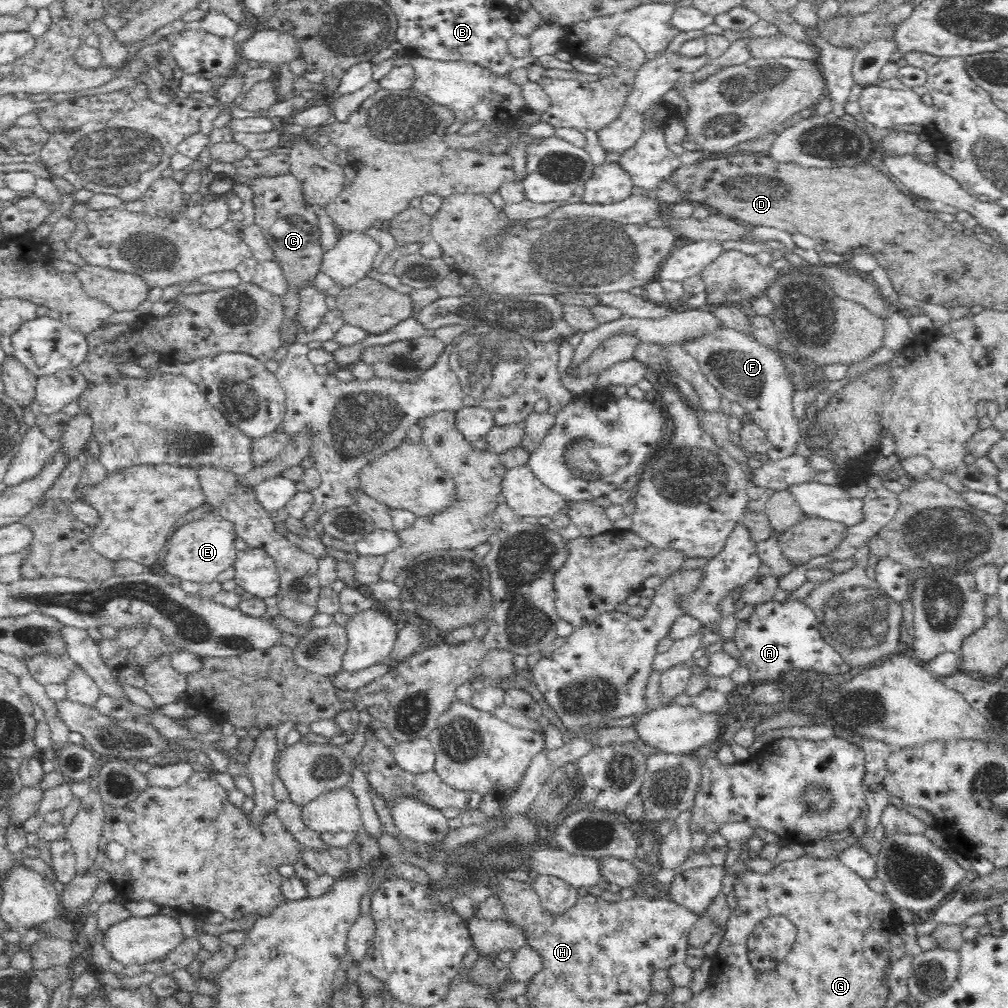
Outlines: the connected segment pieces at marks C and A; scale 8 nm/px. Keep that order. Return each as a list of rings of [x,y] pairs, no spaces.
[[[288,174],[275,178],[258,178],[248,184],[254,193],[255,224],[262,230],[267,244],[272,248],[278,265],[281,266],[285,276],[287,287],[281,296],[284,308],[284,320],[280,326],[280,342],[288,348],[289,345],[298,343],[298,335],[301,332],[298,319],[300,308],[300,290],[304,284],[310,284],[319,272],[322,264],[322,251],[319,239],[318,216],[314,208],[304,201],[300,183],[294,179],[294,175]]]
[[[805,599],[776,601],[756,605],[756,610],[745,620],[738,620],[735,630],[736,645],[740,650],[745,666],[750,672],[750,680],[771,681],[778,676],[816,670],[832,675],[832,678],[846,677],[848,664],[830,644],[826,644],[820,630],[819,620],[814,609]]]

